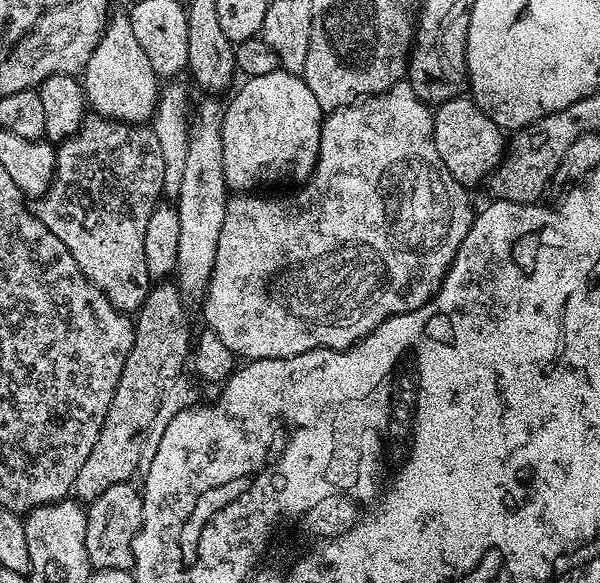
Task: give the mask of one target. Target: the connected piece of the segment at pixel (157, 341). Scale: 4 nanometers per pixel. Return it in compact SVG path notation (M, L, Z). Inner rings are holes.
M172 281L157 282L149 290L139 311L135 312L136 332L134 345L130 345L130 357L126 357L126 365L122 365L122 377L118 377L114 401L110 401L106 421L102 421L102 433L98 433L98 441L94 441L94 449L90 449L90 457L86 457L72 486L75 498L81 504L94 502L106 493L106 489L110 489L110 485L129 482L137 474L142 441L157 414L162 395L166 387L185 370L190 359L193 339L188 332L188 314L189 308Z

